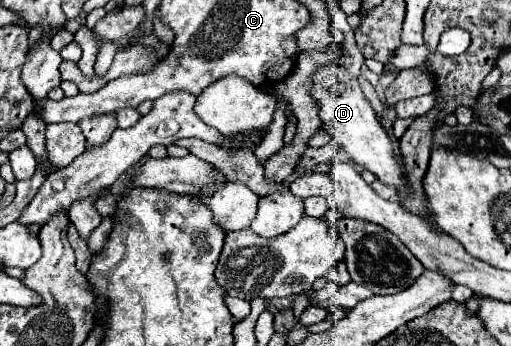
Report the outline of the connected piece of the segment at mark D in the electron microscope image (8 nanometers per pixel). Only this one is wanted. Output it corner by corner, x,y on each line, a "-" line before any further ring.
327,63
313,73
313,87
309,95
319,107
321,127
331,133
331,137
347,151
347,155
363,169
369,169
381,183
393,185
395,189
403,191
407,185
403,177
403,167
395,157
391,139
379,125
371,103
365,99
359,81
341,63

